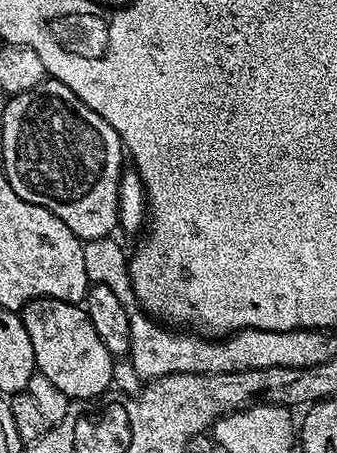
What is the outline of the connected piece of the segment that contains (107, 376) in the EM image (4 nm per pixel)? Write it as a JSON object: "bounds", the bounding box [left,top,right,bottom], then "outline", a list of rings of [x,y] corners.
{"bounds":[22,299,114,401],"outline":[[[30,299],[22,308],[22,318],[26,333],[30,333],[30,345],[34,345],[37,372],[50,377],[50,381],[54,381],[54,385],[58,385],[58,389],[62,389],[62,393],[66,393],[69,400],[92,401],[95,400],[95,395],[103,396],[113,386],[114,357],[106,349],[106,345],[102,345],[102,337],[98,337],[83,306],[57,299]]]}

